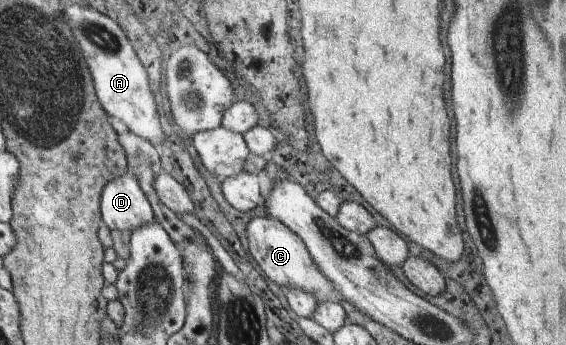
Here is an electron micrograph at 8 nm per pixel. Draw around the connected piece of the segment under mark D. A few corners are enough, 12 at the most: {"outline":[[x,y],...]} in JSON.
{"outline":[[130,171],[101,192],[102,224],[134,232],[155,223]]}

